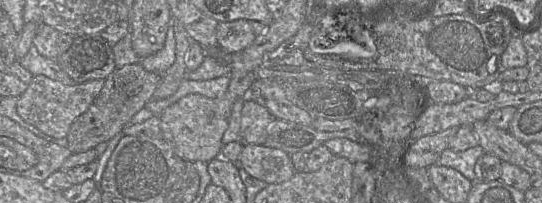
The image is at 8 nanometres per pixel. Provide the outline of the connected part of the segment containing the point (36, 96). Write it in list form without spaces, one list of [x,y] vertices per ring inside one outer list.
[[[44,75],[34,76],[25,92],[18,97],[17,112],[25,122],[35,126],[44,134],[56,140],[64,140],[75,120],[95,101],[104,82],[103,79],[97,79],[70,86]]]

